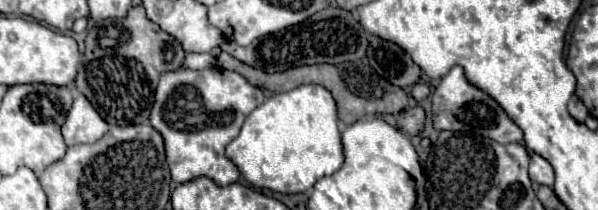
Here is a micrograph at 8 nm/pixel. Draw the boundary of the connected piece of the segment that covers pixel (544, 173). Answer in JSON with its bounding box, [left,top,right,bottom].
[530,154,554,186]

